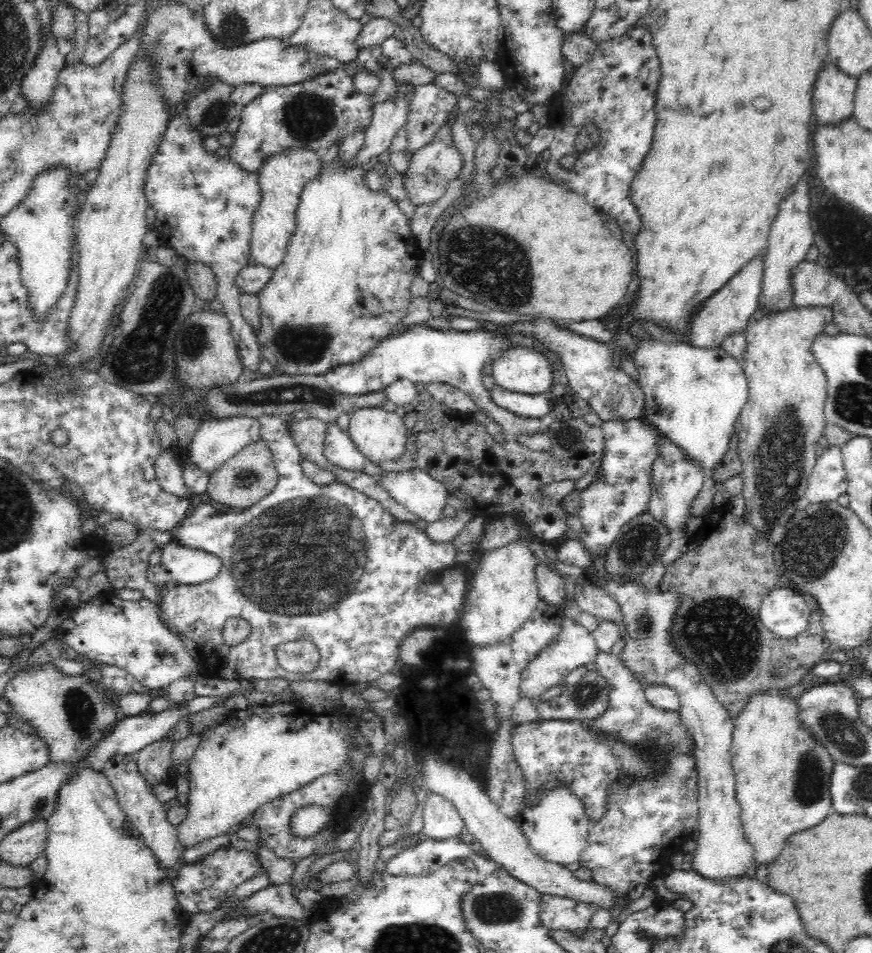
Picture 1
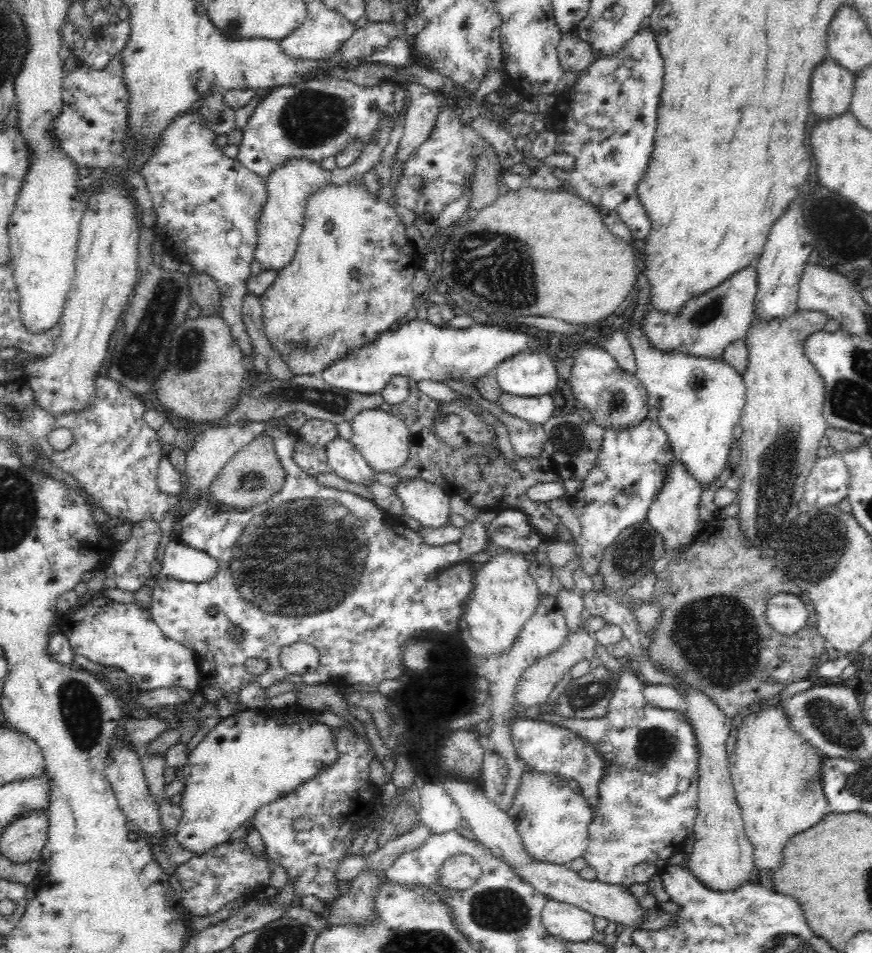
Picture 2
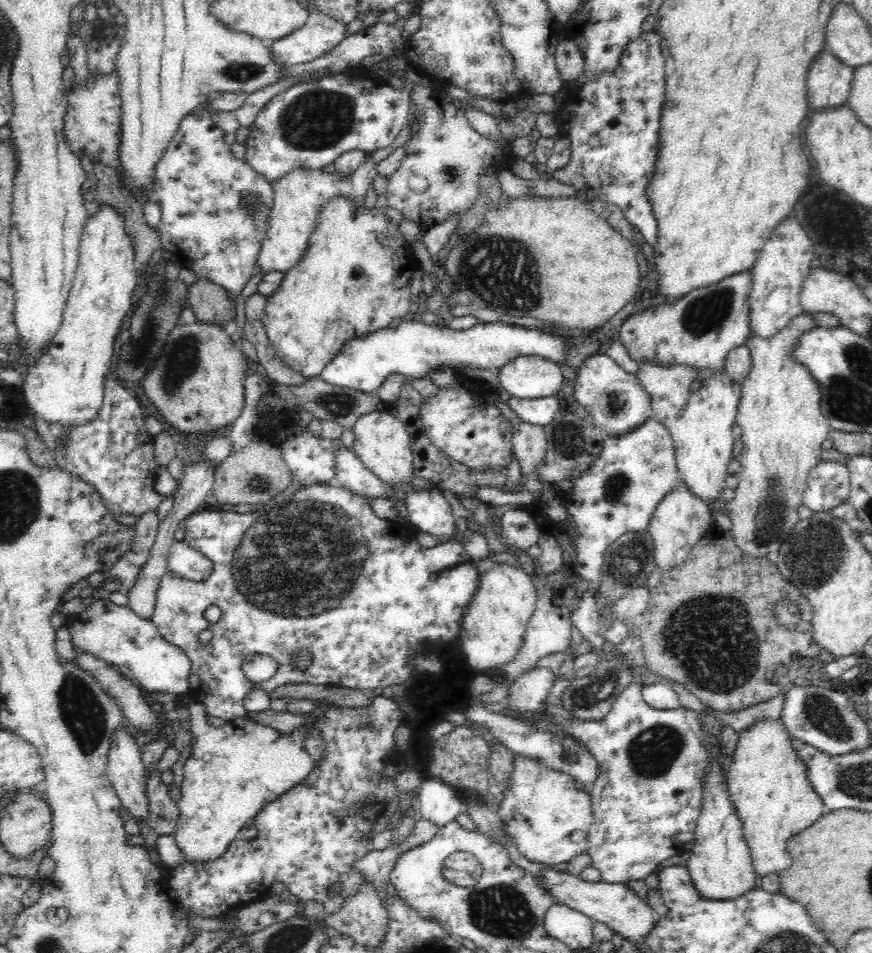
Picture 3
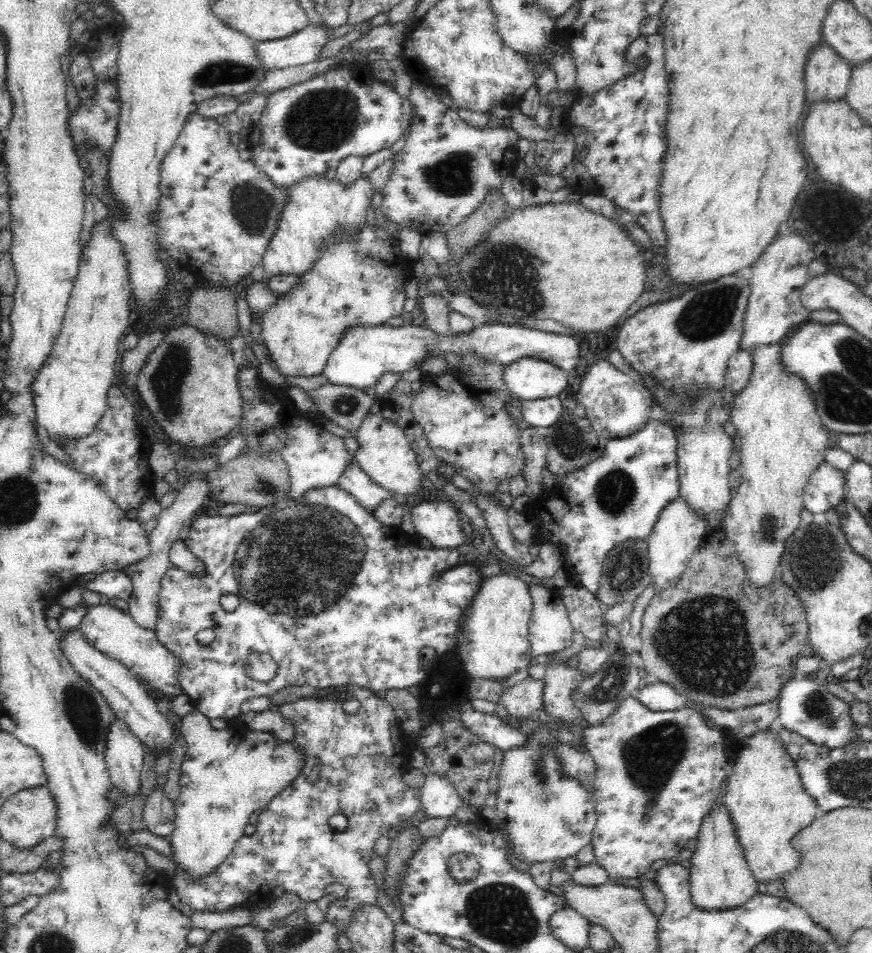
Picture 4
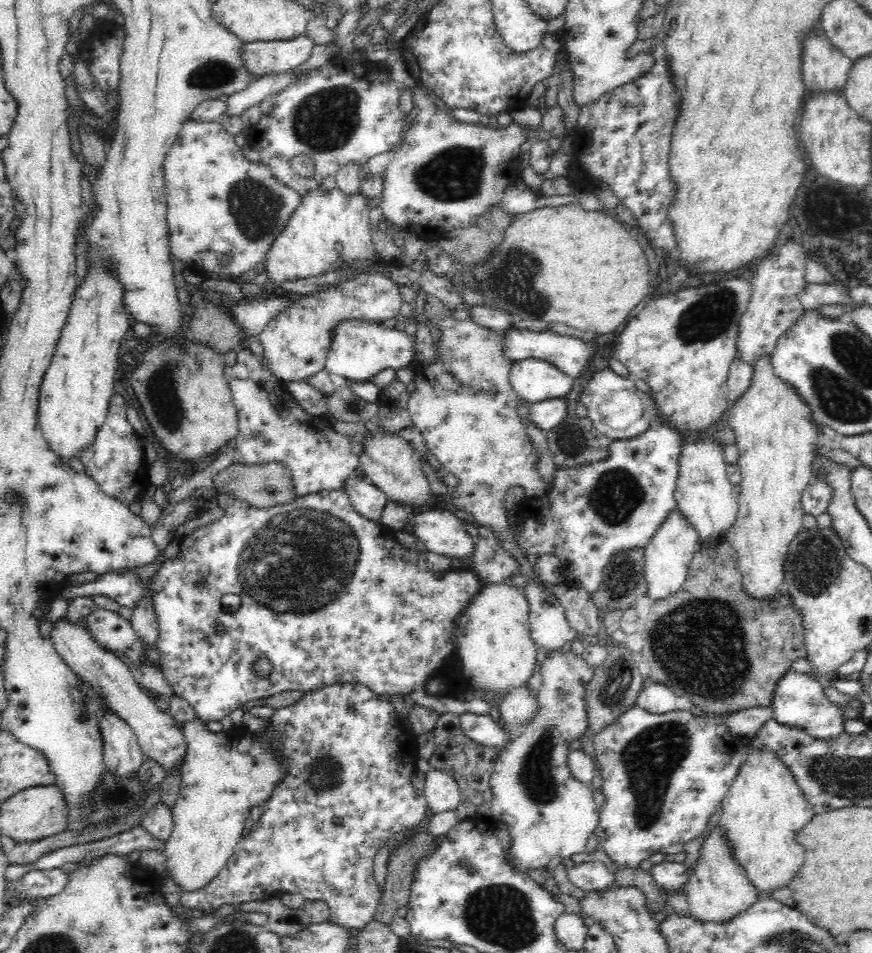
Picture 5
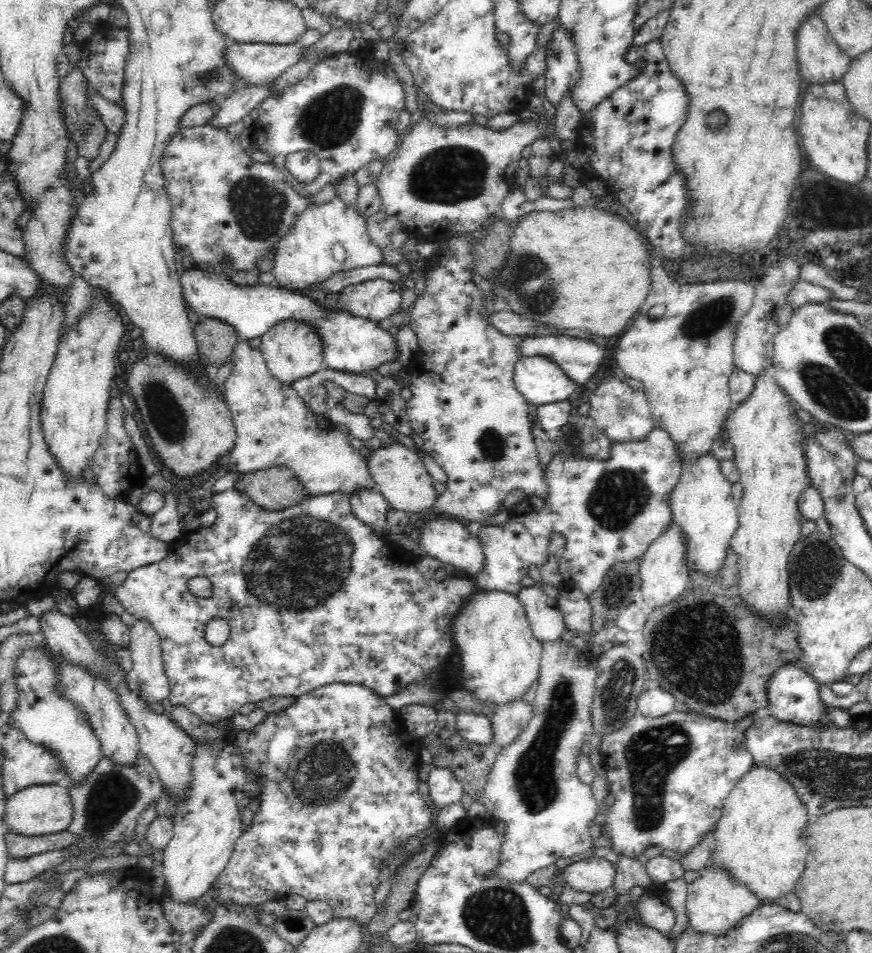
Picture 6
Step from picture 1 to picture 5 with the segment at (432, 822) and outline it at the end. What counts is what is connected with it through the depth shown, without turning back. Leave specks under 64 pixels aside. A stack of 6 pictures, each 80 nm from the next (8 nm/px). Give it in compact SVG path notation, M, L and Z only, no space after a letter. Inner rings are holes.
M431 768L425 774L425 787L422 791L427 807L434 815L444 810L452 810L464 800L458 783L445 770Z

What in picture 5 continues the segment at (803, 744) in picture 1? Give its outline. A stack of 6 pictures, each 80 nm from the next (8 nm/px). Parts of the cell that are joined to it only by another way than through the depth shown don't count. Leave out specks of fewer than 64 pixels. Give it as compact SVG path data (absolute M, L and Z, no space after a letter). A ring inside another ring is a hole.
M750 748L747 761L741 766L734 782L730 785L729 793L721 802L720 828L727 839L735 862L746 873L750 883L757 889L768 893L770 896L774 890L788 886L788 882L798 874L798 870L804 864L804 848L798 844L797 836L808 822L811 822L812 805L802 795L800 787L792 777L790 770L786 769L778 757L770 751L754 751Z

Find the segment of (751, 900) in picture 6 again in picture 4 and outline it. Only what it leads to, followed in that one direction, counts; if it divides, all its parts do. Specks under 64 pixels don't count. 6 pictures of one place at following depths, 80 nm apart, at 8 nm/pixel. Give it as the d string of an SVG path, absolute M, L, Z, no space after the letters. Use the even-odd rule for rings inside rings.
M722 804L713 809L702 822L702 830L696 840L698 845L689 868L689 892L694 907L702 911L727 911L743 907L758 894L757 881L744 859L742 846L735 834L734 823Z

